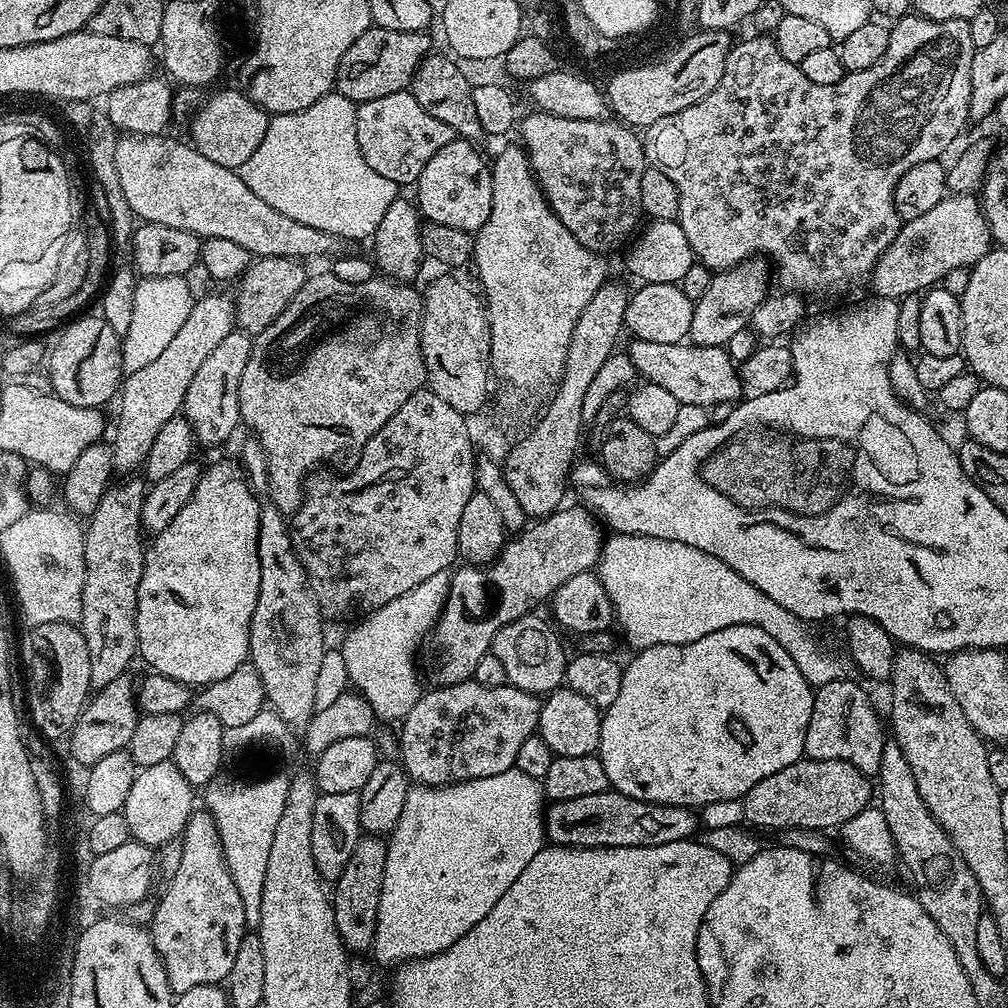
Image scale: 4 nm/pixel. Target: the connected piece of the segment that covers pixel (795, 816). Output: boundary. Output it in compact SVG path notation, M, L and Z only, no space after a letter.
M801 758L793 764L785 764L778 774L762 778L758 786L750 786L742 799L745 821L756 828L833 830L850 822L854 814L862 814L862 810L873 803L874 784L864 772L850 766L850 762Z

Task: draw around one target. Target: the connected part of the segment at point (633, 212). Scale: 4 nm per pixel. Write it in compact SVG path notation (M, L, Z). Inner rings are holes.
M532 110L528 117L521 119L518 124L518 133L520 132L519 143L522 145L525 152L528 153L528 164L532 167L532 175L536 177L536 181L540 184L540 189L544 195L545 202L548 207L554 210L554 214L562 222L562 226L566 226L566 230L570 230L570 234L574 234L574 238L578 238L578 242L582 242L582 246L586 246L591 252L601 254L609 254L632 231L637 231L636 223L642 220L640 211L640 203L642 202L642 174L646 167L644 158L644 142L643 139L629 125L615 119L605 118L602 120L583 120L582 118L558 118L549 112Z

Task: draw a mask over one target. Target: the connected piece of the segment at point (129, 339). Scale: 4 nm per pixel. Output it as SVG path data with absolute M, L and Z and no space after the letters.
M150 276L137 283L134 290L133 318L120 346L125 373L142 370L142 366L154 362L154 358L158 358L158 354L166 350L174 334L178 334L178 330L185 324L193 303L183 276L167 276L166 278Z

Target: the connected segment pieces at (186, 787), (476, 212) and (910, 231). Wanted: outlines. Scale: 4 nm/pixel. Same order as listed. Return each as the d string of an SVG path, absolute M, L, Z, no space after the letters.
M171 760L139 769L134 778L134 786L130 786L130 795L126 798L123 810L126 826L130 826L131 839L137 840L139 844L146 844L153 850L175 841L192 817L192 795L192 784L182 778L182 770L178 770L178 766Z
M454 138L422 170L419 180L414 185L415 203L418 211L428 224L441 224L454 230L466 230L473 234L490 218L492 201L492 169L489 161L475 143Z
M949 194L945 196L938 206L933 206L928 213L919 218L905 220L896 232L894 242L886 246L884 253L879 256L872 265L870 281L872 280L872 292L878 296L885 296L891 300L903 300L905 296L915 296L925 290L939 285L950 270L959 268L971 269L993 247L992 232L984 217L981 201L975 195L958 196Z

